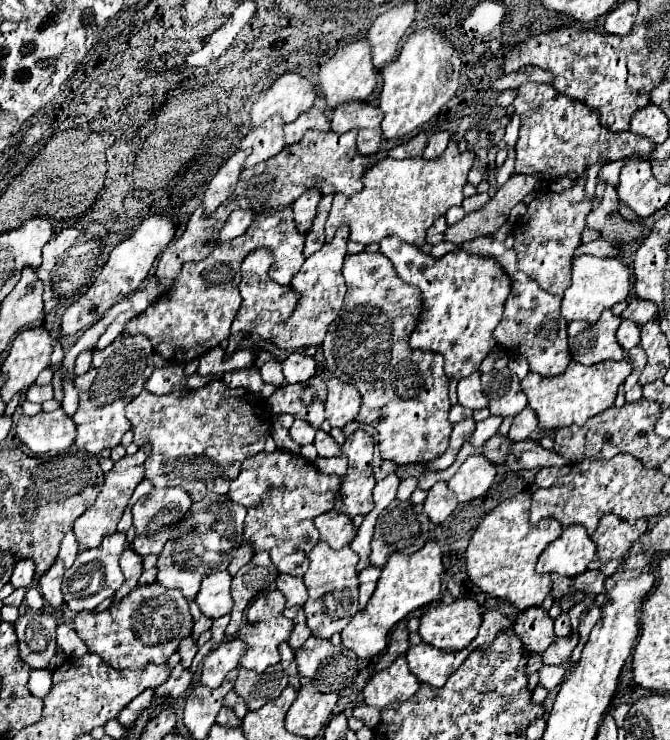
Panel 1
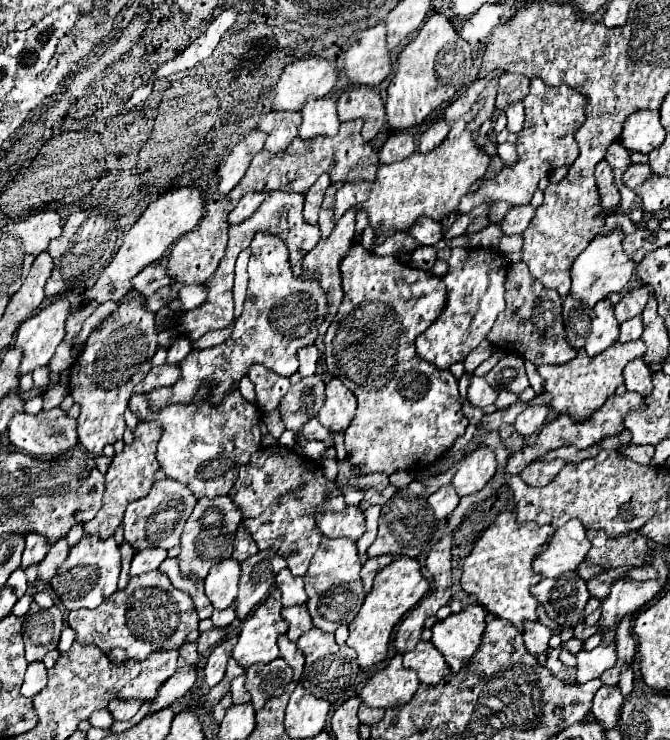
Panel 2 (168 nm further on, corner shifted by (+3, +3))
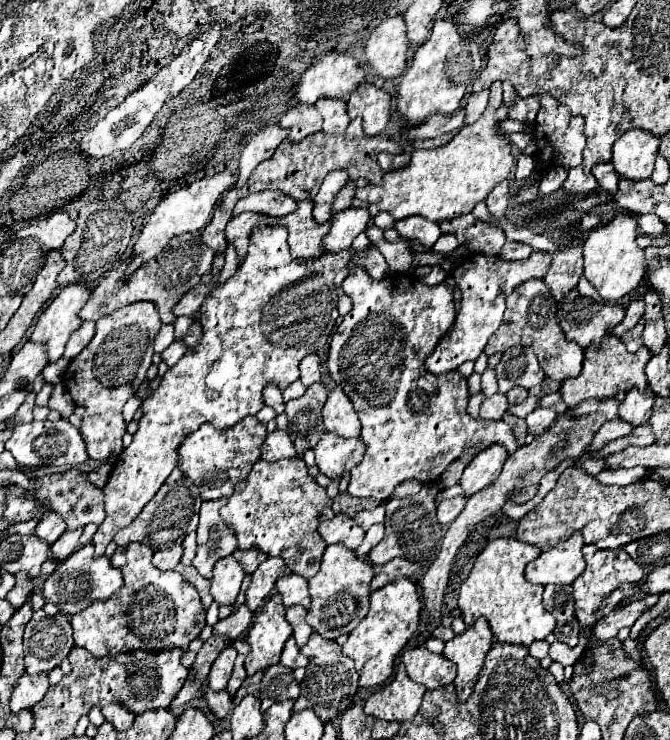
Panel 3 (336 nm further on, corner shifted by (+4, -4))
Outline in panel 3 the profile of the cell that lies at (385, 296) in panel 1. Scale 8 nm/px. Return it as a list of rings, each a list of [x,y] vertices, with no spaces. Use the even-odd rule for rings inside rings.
[[[353,267],[341,287],[353,299],[353,309],[343,317],[341,325],[333,333],[327,367],[331,379],[341,385],[345,395],[351,399],[363,425],[361,439],[367,445],[363,463],[351,471],[349,495],[385,501],[393,489],[407,479],[419,483],[439,481],[445,469],[465,449],[483,451],[491,443],[505,445],[509,453],[519,449],[519,443],[505,421],[483,421],[467,415],[469,389],[467,379],[459,371],[433,375],[425,369],[425,357],[429,357],[437,347],[437,341],[441,341],[455,321],[453,289],[447,283],[429,287],[413,275],[389,275],[383,281],[375,281],[365,269]]]

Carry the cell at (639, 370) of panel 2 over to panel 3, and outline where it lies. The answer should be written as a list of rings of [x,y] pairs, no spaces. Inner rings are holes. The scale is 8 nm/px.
[[[629,389],[623,403],[619,405],[619,419],[631,423],[633,427],[639,427],[649,421],[651,417],[651,407],[653,407],[653,391],[647,389],[641,393],[639,389]]]

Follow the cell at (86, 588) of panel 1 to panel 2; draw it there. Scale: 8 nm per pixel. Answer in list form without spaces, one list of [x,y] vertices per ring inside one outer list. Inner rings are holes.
[[[84,536],[68,554],[66,562],[58,568],[58,574],[50,582],[52,590],[58,594],[66,610],[78,610],[78,608],[96,608],[102,600],[106,600],[110,594],[116,592],[120,576],[120,550],[114,538],[94,538]]]

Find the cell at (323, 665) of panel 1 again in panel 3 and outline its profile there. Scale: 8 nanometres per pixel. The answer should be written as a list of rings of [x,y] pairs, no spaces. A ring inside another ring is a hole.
[[[319,633],[311,635],[309,643],[305,647],[301,647],[301,653],[305,657],[309,657],[309,667],[307,667],[305,679],[301,681],[301,695],[295,701],[293,711],[303,711],[309,707],[317,713],[317,717],[321,721],[333,721],[335,717],[345,713],[345,709],[353,707],[353,697],[359,689],[359,685],[357,685],[359,675],[353,667],[353,659],[341,651],[337,641],[323,639]]]

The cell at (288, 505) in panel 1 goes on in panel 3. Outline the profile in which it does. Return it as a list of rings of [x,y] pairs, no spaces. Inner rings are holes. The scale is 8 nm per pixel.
[[[301,457],[281,459],[277,463],[259,459],[253,465],[251,475],[235,485],[233,495],[221,509],[225,523],[235,529],[239,549],[257,547],[267,555],[281,557],[293,573],[305,579],[311,579],[319,571],[319,563],[327,547],[317,533],[321,517],[333,515],[327,491],[307,473],[307,465]]]

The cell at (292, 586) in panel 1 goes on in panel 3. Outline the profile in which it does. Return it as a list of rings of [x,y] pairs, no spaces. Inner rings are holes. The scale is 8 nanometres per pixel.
[[[291,573],[287,577],[281,577],[275,583],[277,591],[283,595],[283,605],[291,607],[291,605],[301,605],[301,607],[309,607],[309,589],[307,589],[307,579]]]

